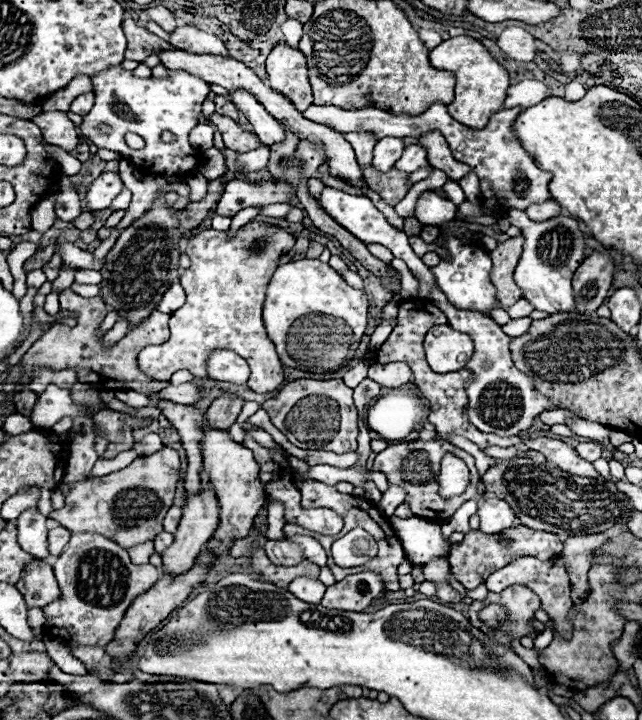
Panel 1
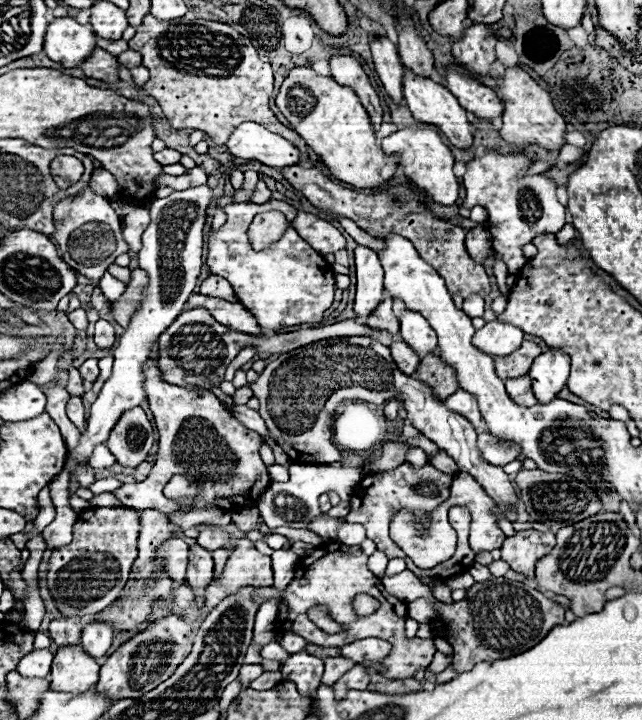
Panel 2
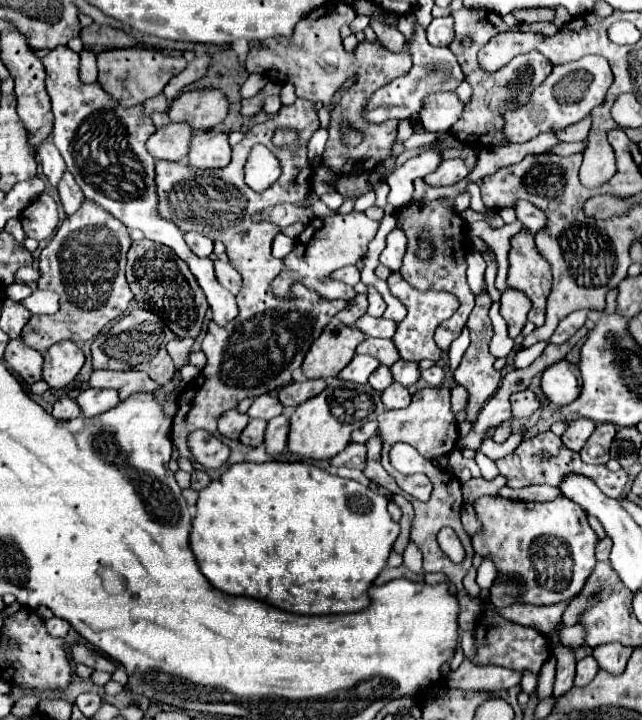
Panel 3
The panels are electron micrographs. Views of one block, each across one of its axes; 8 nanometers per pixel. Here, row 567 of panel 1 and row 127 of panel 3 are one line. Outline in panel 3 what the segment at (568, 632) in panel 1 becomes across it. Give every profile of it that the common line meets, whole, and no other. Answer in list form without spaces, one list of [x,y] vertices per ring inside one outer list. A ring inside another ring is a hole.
[[[588,54],[580,60],[554,66],[552,74],[532,92],[532,100],[520,110],[508,110],[504,116],[504,134],[510,142],[528,142],[542,132],[558,132],[592,112],[604,102],[606,90],[612,84],[612,72],[602,56]]]

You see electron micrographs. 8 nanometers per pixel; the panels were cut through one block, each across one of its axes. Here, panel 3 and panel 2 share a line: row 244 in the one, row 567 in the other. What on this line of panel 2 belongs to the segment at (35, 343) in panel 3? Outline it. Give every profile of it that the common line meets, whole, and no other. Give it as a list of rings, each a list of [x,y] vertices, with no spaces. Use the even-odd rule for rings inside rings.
[[[120,506],[120,508],[88,508],[84,510],[84,514],[78,516],[76,524],[74,524],[74,540],[68,546],[56,548],[52,550],[50,558],[48,558],[48,570],[46,570],[46,578],[48,578],[48,588],[50,594],[56,602],[56,608],[60,610],[60,614],[64,614],[66,618],[70,618],[72,614],[76,616],[92,616],[102,612],[106,606],[110,606],[114,600],[120,598],[120,590],[124,588],[126,580],[128,580],[128,572],[132,562],[138,556],[136,550],[136,542],[138,542],[138,534],[140,534],[140,512]]]

